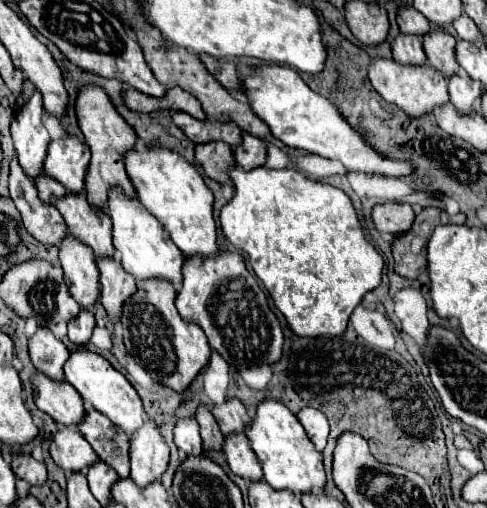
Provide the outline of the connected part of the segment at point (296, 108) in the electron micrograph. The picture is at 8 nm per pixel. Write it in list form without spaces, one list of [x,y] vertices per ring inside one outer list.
[[[261,66],[257,68],[257,74],[251,78],[243,78],[247,100],[253,108],[253,112],[267,122],[271,128],[271,134],[279,138],[289,148],[301,148],[311,154],[339,160],[347,172],[367,172],[367,174],[381,174],[381,176],[409,176],[413,172],[413,164],[409,160],[395,162],[381,152],[375,152],[371,144],[367,144],[365,136],[351,128],[351,124],[343,118],[339,108],[331,104],[327,98],[315,94],[303,78],[297,74],[297,70],[287,66]]]

